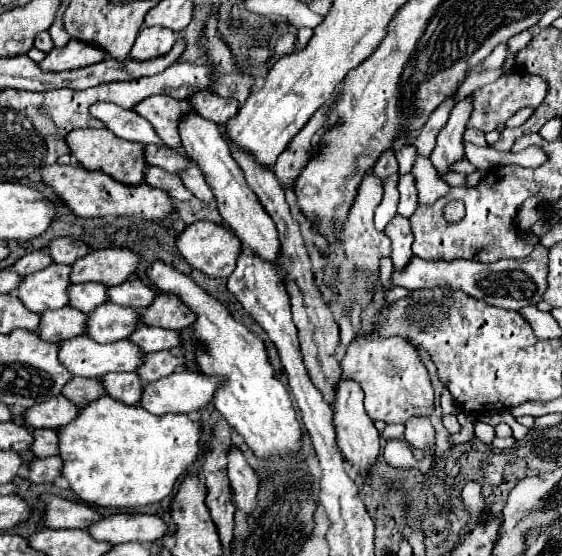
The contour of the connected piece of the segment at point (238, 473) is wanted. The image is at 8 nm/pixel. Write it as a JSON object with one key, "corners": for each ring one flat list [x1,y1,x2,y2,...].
{"corners":[[229,447,227,451,227,477,235,495,237,507,241,507,245,513,249,513,255,505,257,495,257,475,245,461,239,447]]}

